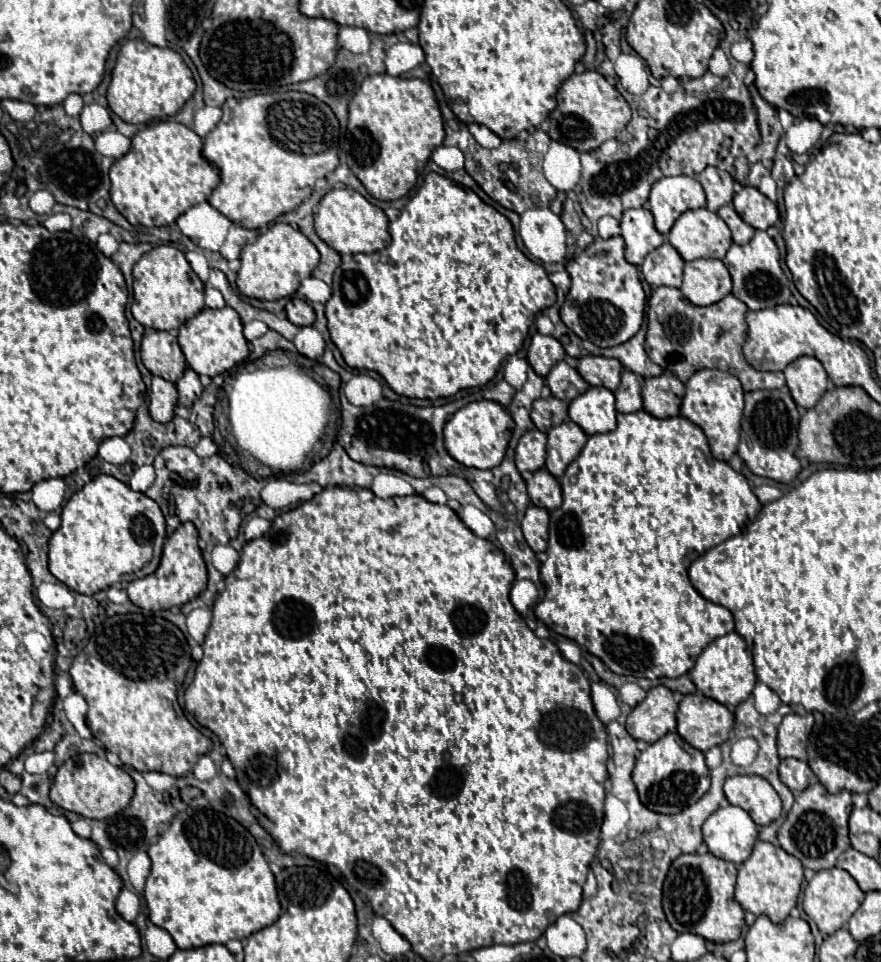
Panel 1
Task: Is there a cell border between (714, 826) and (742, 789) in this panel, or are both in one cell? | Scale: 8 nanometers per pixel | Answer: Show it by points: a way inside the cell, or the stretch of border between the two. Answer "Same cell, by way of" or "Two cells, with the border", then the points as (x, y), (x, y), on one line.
Two cells, with the border (729, 803), (746, 810), (752, 817), (752, 820), (760, 827)

